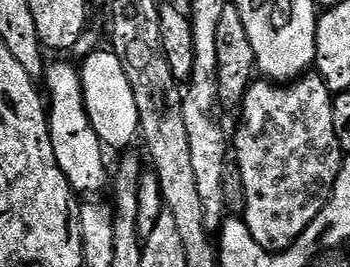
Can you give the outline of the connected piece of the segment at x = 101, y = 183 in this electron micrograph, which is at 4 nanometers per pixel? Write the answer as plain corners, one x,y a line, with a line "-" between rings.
68,61
55,62
52,66
50,63
45,70
53,152
57,156
57,164
61,172
65,172
69,180
71,189
80,195
87,194
83,196
95,196
98,195
95,194
98,190
106,191
109,186
109,170
107,174
107,162
103,159
105,147
100,142
97,132
93,132
89,124
89,116
83,99
83,76
80,67
74,61

